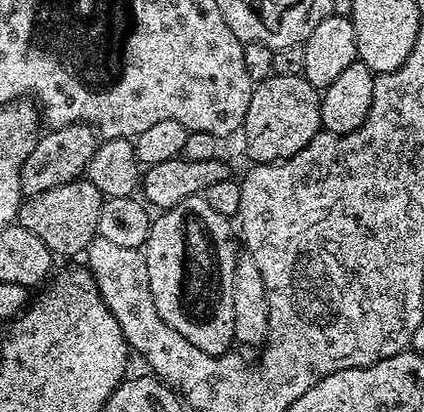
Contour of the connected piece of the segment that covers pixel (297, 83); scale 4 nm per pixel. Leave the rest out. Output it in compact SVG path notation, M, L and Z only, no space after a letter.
M272 74L257 84L252 93L252 101L248 101L248 113L244 124L246 135L246 151L254 158L255 164L281 163L283 159L291 159L322 127L320 117L319 88L314 87L303 76L280 77Z

